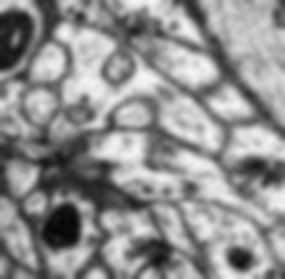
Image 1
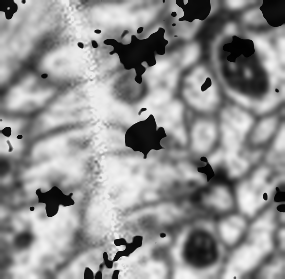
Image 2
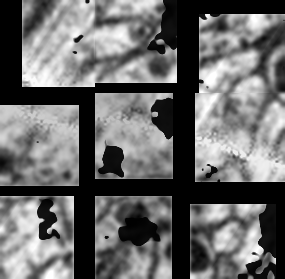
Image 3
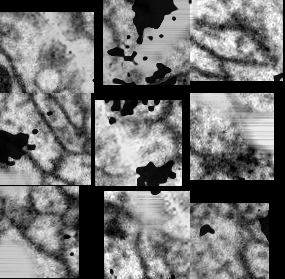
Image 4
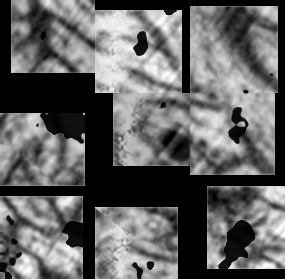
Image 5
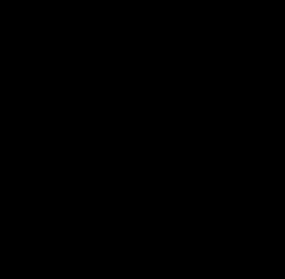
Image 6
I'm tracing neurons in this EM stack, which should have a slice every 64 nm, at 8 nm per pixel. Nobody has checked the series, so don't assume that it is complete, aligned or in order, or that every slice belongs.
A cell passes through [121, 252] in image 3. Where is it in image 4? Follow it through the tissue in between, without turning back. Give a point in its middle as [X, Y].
[158, 271]

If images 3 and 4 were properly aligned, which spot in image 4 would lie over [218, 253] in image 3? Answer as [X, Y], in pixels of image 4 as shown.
[57, 215]

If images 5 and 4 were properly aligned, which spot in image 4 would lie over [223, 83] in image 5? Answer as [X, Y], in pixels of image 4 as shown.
[266, 19]

